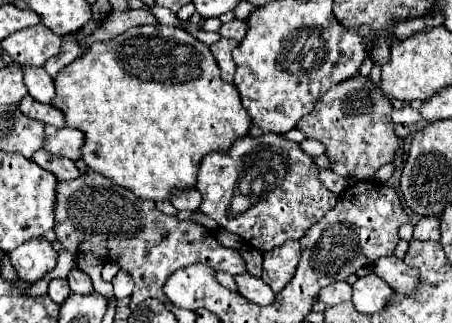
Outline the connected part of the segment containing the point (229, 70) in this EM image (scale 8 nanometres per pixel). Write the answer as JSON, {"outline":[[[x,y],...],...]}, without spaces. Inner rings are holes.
{"outline":[[[221,38],[219,42],[211,44],[211,52],[217,58],[217,64],[221,68],[221,78],[225,82],[233,82],[233,76],[235,76],[235,60],[231,56],[235,46],[239,46],[239,42],[227,40],[227,38]]]}

